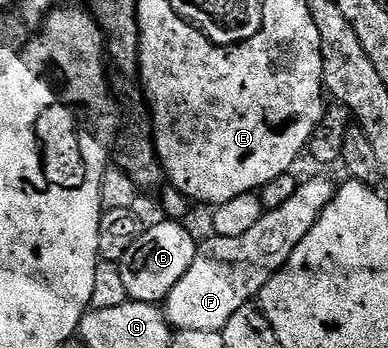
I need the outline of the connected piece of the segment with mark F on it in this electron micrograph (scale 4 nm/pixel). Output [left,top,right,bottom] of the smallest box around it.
[163,179,335,332]

